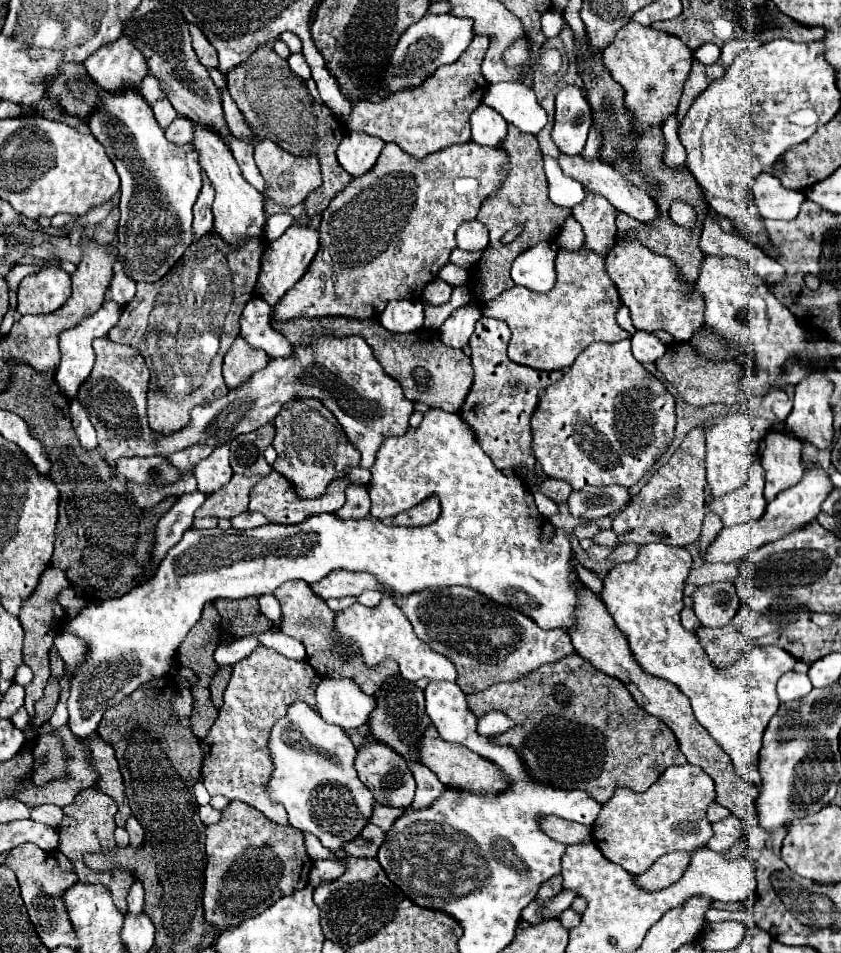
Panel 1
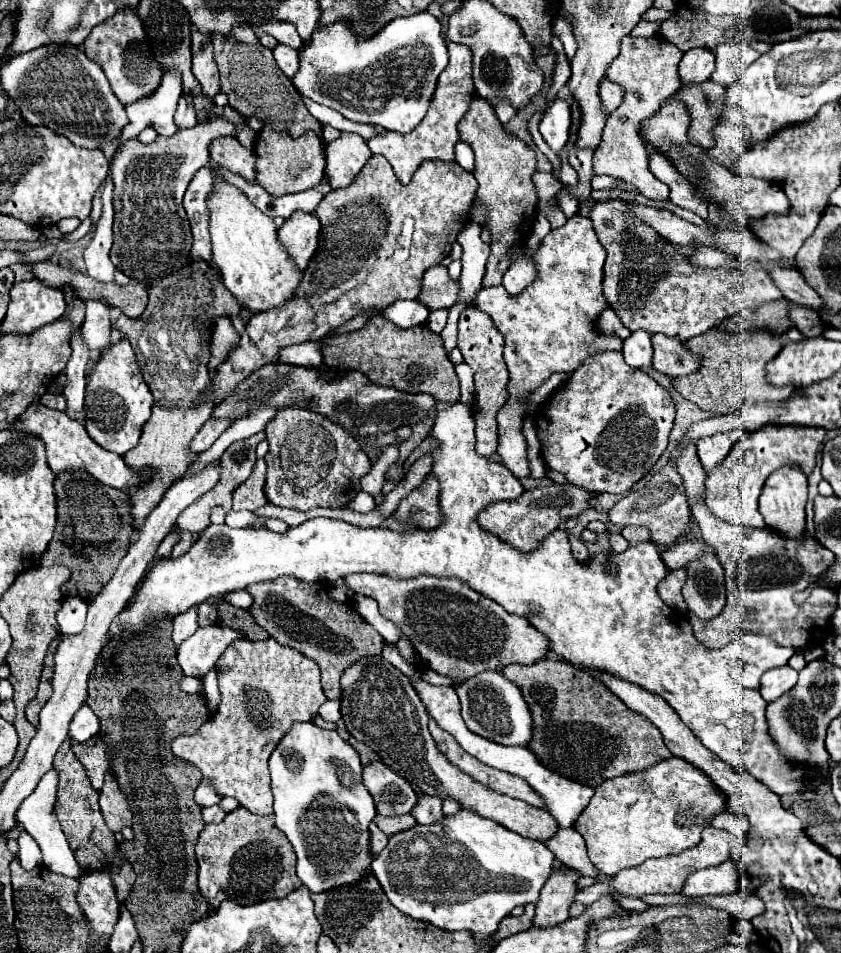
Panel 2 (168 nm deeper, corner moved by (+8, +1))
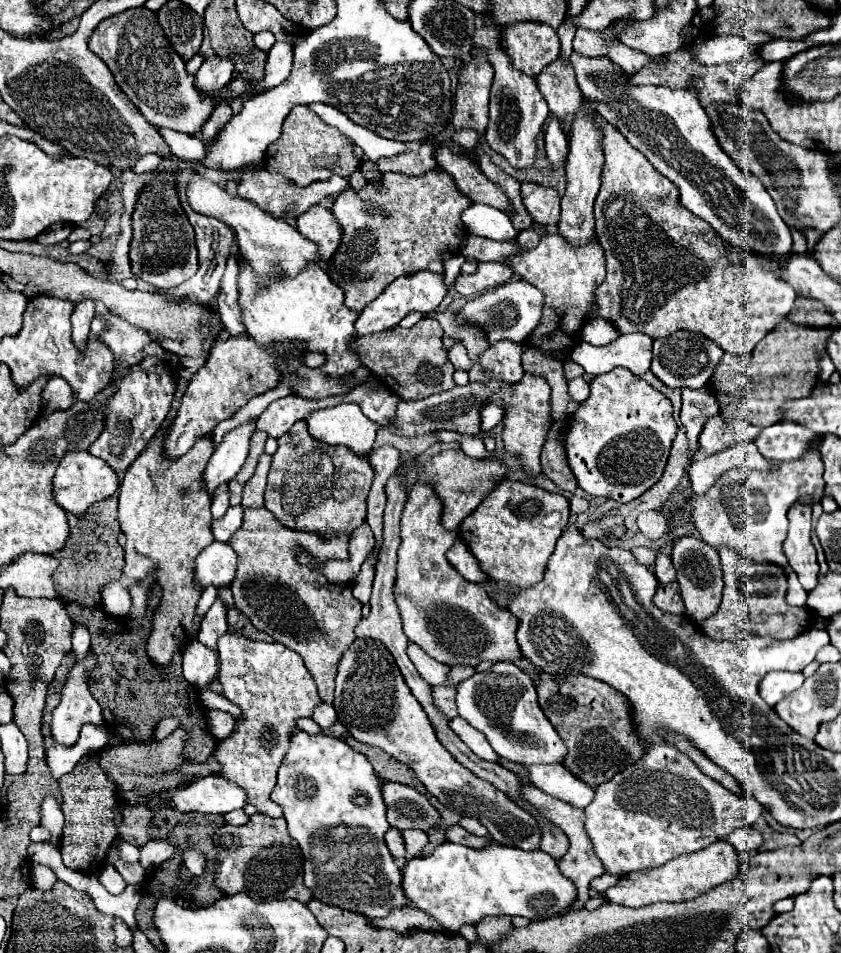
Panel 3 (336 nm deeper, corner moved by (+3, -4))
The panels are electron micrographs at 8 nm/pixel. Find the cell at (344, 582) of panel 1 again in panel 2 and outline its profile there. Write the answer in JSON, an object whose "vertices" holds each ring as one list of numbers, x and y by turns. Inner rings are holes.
{"vertices":[[350,574,346,576,346,584,358,594,374,598,378,602,380,614,392,620,402,630,402,634,412,642,422,662,430,670,454,678,456,684,466,678,472,678,474,674,480,674,482,670,502,670,508,664,534,664,546,656,546,638,542,638,542,634,538,634,538,630,534,630,530,622,526,622,526,618,506,612,500,604,478,594,458,578,416,576,410,580,396,580,386,574]]}

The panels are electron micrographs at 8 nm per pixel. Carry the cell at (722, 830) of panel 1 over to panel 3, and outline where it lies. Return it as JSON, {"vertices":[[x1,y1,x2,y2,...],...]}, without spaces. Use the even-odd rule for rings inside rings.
{"vertices":[[717,841,697,853,671,859,661,867,635,871,631,875,619,877,619,881,605,891,605,899,611,903,617,903,617,905,625,905,625,907,643,907,643,905,651,905,657,901,671,901,671,903,689,901,729,879,733,879,737,875,737,871,739,871,737,851,731,847,731,843]]}

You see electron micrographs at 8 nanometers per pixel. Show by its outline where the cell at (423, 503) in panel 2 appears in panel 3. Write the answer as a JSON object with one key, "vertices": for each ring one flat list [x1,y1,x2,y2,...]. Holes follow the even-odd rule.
{"vertices":[[449,449,449,451,441,451,437,455,433,455,431,459,427,459,417,473,417,481,419,483,427,483,435,495,441,499,443,503,443,513,441,513,441,525,447,531,457,531,461,521,475,511,475,507,485,499,485,495,499,483,501,475,505,473,503,465,491,463,491,461,475,461,471,457,467,457,461,449]]}

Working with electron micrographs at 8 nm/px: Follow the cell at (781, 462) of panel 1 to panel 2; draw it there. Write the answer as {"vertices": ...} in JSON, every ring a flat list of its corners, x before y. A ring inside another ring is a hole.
{"vertices":[[782,466,782,470,776,470,770,476,770,482,766,484,766,490,762,490,762,498,760,498,760,514,764,516,766,526,770,526,770,530,786,538,800,540,806,530,806,520,804,520,806,498,808,498,808,484,806,484,806,476,800,470,794,470,794,466]]}

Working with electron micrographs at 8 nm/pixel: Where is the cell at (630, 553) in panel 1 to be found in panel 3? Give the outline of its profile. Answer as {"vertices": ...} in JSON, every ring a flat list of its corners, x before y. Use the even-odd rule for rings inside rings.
{"vertices":[[647,511,647,513,641,513,639,519,637,519,637,525,639,525,639,531,647,537,647,539,659,539,665,531,667,531,667,521,663,515,659,515,657,511]]}

